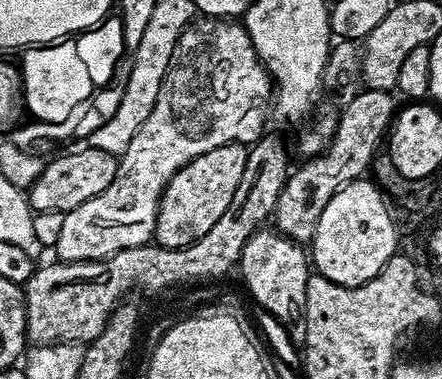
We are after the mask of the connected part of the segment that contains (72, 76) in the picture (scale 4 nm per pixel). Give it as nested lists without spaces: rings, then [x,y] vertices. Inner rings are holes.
[[[56,39],[50,44],[28,47],[22,54],[21,70],[27,73],[32,109],[43,116],[65,116],[75,102],[88,101],[95,87],[86,65],[81,64],[74,39]]]

